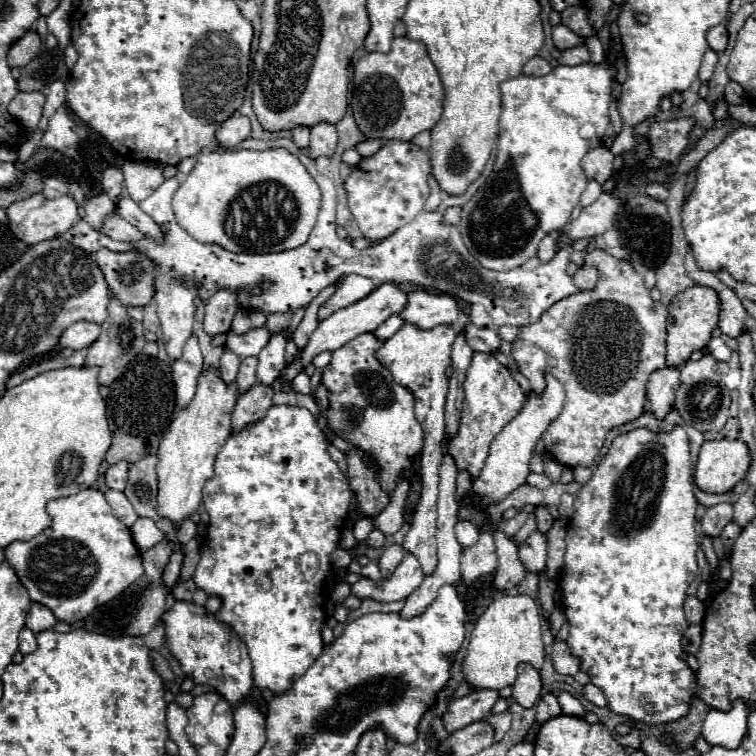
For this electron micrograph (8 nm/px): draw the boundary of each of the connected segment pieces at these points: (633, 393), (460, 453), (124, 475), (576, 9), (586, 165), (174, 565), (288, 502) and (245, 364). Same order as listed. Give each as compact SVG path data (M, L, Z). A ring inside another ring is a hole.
M596 248L584 256L584 266L594 266L600 272L596 288L558 300L558 304L550 306L538 322L520 328L520 334L512 344L512 358L516 360L520 372L530 380L534 392L544 390L546 370L552 372L566 388L566 404L562 414L542 434L548 452L564 466L592 466L604 444L606 432L638 418L644 412L648 376L650 372L666 366L668 308L650 298L644 280L636 274L630 262L618 260Z
M474 352L464 380L464 404L460 414L460 428L458 434L446 442L446 450L450 456L454 456L458 472L468 472L472 480L478 478L488 456L490 442L520 412L524 400L526 396L522 388L512 378L506 366L502 366L492 354Z
M118 462L108 468L106 472L106 486L112 490L124 490L128 484L128 462Z
M570 6L570 8L566 8L560 16L562 16L562 24L564 24L566 28L570 28L574 34L578 34L580 38L596 36L596 30L594 30L592 24L588 22L588 16L586 16L584 6Z
M598 146L582 158L582 170L590 180L604 184L612 176L612 160L614 156L610 154L610 150L604 146Z
M174 546L174 554L170 558L170 562L166 564L164 568L164 574L162 574L162 580L166 586L172 586L176 580L178 580L178 574L180 574L180 568L182 568L182 554L180 554L180 546Z
M270 406L270 410L266 412L266 416L250 426L246 426L240 432L232 432L226 440L226 444L222 446L222 450L216 456L216 472L214 476L206 482L204 490L204 506L210 514L210 524L208 524L208 548L210 552L202 552L202 558L196 566L194 572L194 582L196 588L204 590L208 596L218 596L222 600L222 608L216 612L216 620L228 624L230 628L234 628L234 632L238 634L238 638L248 646L248 654L254 666L254 686L256 688L270 688L274 692L284 692L292 686L292 680L296 680L298 676L302 676L312 664L314 660L320 656L324 644L322 644L322 636L320 636L320 628L324 624L324 602L328 600L332 586L334 586L334 570L330 566L330 554L336 550L338 540L340 540L340 532L342 532L342 520L348 514L348 506L352 500L352 490L348 486L346 476L340 472L338 464L330 458L328 454L328 440L324 436L324 432L318 428L316 418L312 416L312 412L308 412L306 408L300 406Z
M254 356L242 360L240 370L238 370L238 378L236 378L240 392L246 392L248 388L252 388L258 382L256 380L256 366L258 366L258 360Z

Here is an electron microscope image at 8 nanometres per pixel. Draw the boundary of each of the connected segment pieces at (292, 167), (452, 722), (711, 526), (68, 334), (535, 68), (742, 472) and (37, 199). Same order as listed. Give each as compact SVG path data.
M284 148L208 150L189 158L194 158L194 170L190 174L178 170L180 186L172 203L178 224L192 238L246 254L284 252L308 240L322 194L294 154Z
M474 690L472 694L454 700L448 708L448 714L444 716L446 730L456 732L472 722L484 720L498 698L498 690Z
M716 504L702 516L702 532L708 536L720 536L724 526L732 522L732 504Z
M76 322L70 328L66 328L60 336L60 346L62 348L72 348L80 350L90 346L96 338L100 336L100 326L92 322Z
M534 56L532 60L526 62L526 66L524 66L524 76L546 76L550 70L552 70L552 68L550 68L550 64L548 64L544 58Z
M710 440L704 442L694 468L694 482L704 492L730 492L744 480L750 466L750 450L746 442L738 440Z
M38 192L38 194L32 194L30 198L12 202L6 208L6 218L8 218L10 232L16 238L20 238L22 242L26 242L28 246L34 246L42 240L52 240L52 238L68 232L76 224L78 214L76 214L76 202L72 196L60 196L60 198L48 200L42 196L42 192Z

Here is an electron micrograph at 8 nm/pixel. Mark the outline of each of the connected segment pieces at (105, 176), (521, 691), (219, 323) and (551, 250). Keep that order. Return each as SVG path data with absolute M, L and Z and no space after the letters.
M108 166L102 172L102 188L110 198L116 198L122 192L122 182L124 182L124 174L120 168Z
M520 664L518 666L518 678L516 678L512 688L514 688L512 698L522 708L532 708L538 702L540 690L542 690L542 682L540 682L538 670L532 668L530 664Z
M218 290L206 302L206 316L204 316L204 330L212 336L228 332L230 322L238 310L238 296L232 290Z
M544 236L540 246L538 246L538 258L540 258L540 262L552 260L554 254L556 254L556 242L554 242L554 238L552 236Z

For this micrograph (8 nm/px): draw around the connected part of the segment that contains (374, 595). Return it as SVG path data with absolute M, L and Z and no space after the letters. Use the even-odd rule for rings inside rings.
M406 554L392 578L372 582L368 578L360 578L356 584L352 584L352 594L358 598L370 598L376 602L394 602L408 598L424 580L424 572L420 568L420 562L412 554Z

